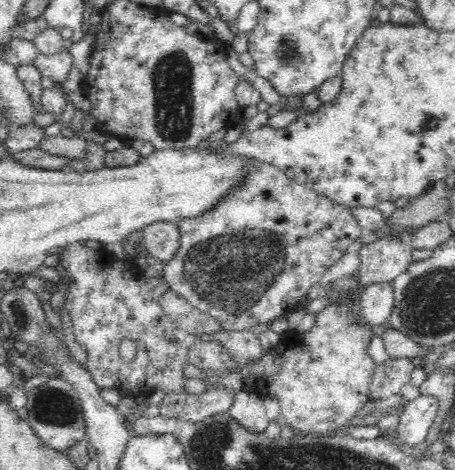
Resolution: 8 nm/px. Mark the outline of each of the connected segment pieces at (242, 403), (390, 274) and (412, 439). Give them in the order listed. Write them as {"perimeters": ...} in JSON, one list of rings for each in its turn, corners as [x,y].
{"perimeters":[[[[242,389],[236,392],[232,404],[230,415],[250,432],[258,434],[267,430],[270,421],[266,417],[263,398],[259,394]]],[[[393,238],[362,244],[359,250],[362,284],[392,282],[413,263],[412,250],[412,243],[402,244]]],[[[421,394],[399,412],[396,430],[390,431],[394,442],[404,446],[418,446],[428,438],[428,432],[436,420],[439,401],[435,396]]]]}

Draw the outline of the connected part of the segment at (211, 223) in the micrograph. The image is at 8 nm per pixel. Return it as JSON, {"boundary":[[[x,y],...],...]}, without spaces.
{"boundary":[[[248,158],[248,180],[244,186],[240,186],[238,192],[226,196],[225,200],[212,211],[203,215],[200,219],[185,219],[177,224],[182,229],[182,240],[180,240],[180,248],[174,254],[172,260],[168,260],[160,267],[160,275],[162,279],[169,285],[169,290],[175,292],[178,296],[185,298],[190,304],[193,304],[198,310],[210,313],[214,318],[220,320],[222,330],[235,331],[249,329],[251,326],[265,323],[269,325],[275,319],[281,316],[287,316],[288,313],[300,308],[302,298],[307,296],[308,290],[324,278],[324,274],[344,256],[346,248],[352,242],[362,236],[362,228],[357,216],[353,212],[352,207],[346,207],[342,204],[334,203],[331,198],[318,194],[315,190],[308,188],[306,185],[300,184],[298,181],[292,180],[282,170],[272,166],[271,164],[260,162],[254,158]]]}

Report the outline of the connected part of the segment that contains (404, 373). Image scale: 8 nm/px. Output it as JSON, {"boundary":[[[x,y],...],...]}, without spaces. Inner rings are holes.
{"boundary":[[[392,357],[378,364],[378,370],[374,372],[374,378],[370,382],[370,399],[386,400],[400,394],[401,388],[410,383],[415,368],[412,360]]]}

